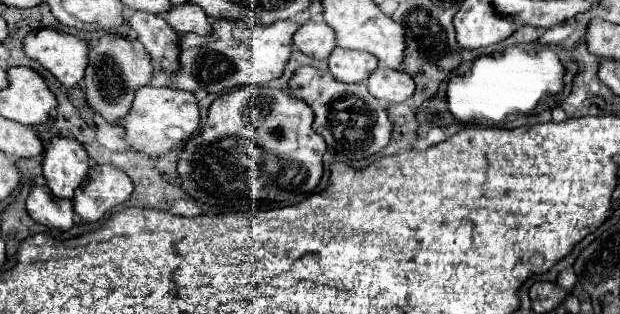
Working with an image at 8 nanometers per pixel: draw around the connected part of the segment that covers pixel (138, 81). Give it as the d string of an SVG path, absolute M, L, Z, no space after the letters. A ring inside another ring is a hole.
M104 34L96 48L90 48L90 66L86 68L86 96L88 106L94 108L98 114L102 114L110 124L118 124L118 118L122 118L130 106L134 92L148 84L154 68L152 60L148 58L148 52L144 46L140 46L138 40L120 36L120 34Z

